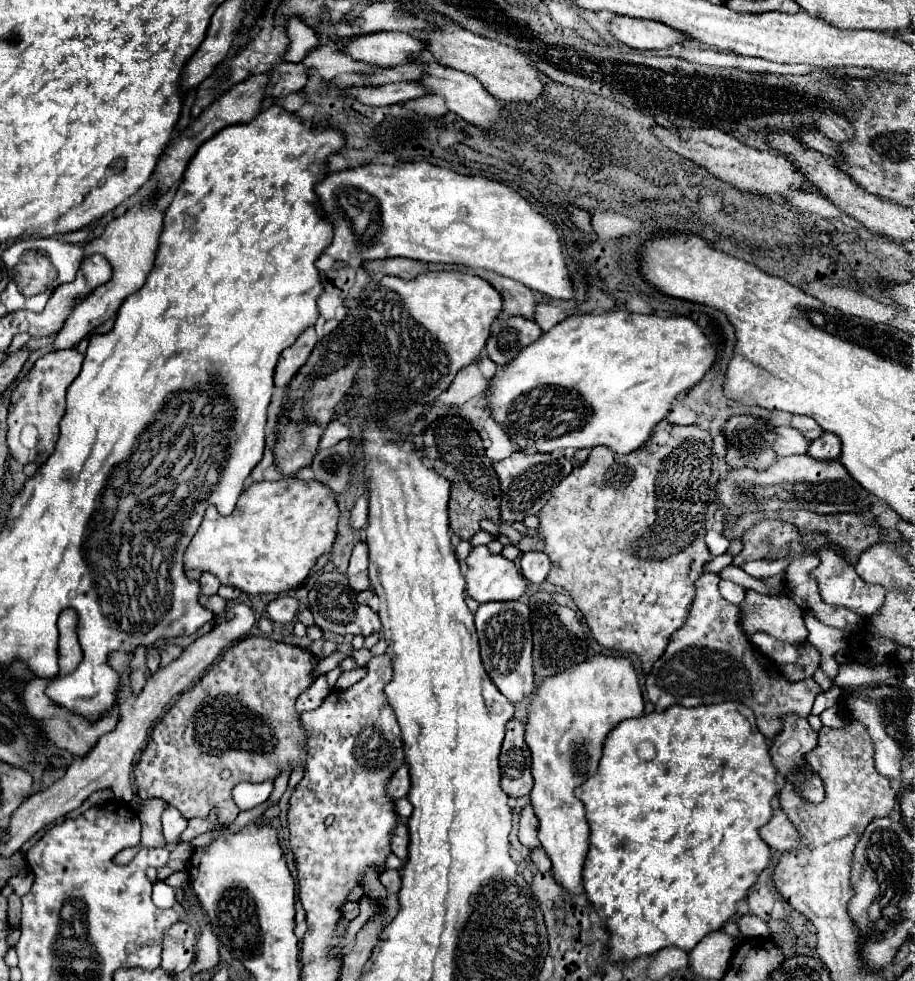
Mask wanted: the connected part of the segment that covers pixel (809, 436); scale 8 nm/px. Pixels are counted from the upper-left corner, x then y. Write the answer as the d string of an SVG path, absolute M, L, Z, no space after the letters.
M792 416L790 426L796 428L796 430L800 430L800 434L802 434L806 440L810 440L810 442L822 436L820 426L816 426L816 422L814 422L812 418L808 418L808 416Z

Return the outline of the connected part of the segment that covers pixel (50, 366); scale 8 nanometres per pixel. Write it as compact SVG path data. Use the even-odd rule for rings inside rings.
M74 348L50 352L50 354L42 356L40 360L36 360L34 368L12 392L12 400L10 400L10 408L8 408L8 446L10 446L12 458L16 458L20 464L34 462L40 466L54 452L54 444L58 440L58 422L62 420L64 410L66 410L66 388L80 374L82 360L84 360L84 356ZM26 424L30 424L38 430L36 448L26 448L20 442L20 434Z

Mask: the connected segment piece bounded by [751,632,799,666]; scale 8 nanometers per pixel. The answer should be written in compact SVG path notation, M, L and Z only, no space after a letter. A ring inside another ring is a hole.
M763 632L754 634L751 637L751 642L755 647L758 647L763 656L766 655L778 666L794 663L798 660L799 652L797 646L776 640Z

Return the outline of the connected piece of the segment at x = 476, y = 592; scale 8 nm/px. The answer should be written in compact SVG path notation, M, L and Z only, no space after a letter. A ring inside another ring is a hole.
M476 546L466 558L466 592L476 602L520 600L528 582L514 562L492 554L486 546Z

